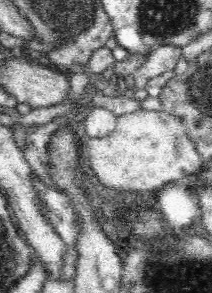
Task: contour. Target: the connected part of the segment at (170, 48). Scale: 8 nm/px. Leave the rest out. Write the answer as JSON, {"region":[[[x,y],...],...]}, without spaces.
{"region":[[[174,45],[159,46],[152,54],[148,55],[148,60],[133,73],[134,89],[124,87],[123,94],[126,98],[136,98],[136,90],[144,88],[146,82],[151,78],[154,79],[165,72],[174,70],[180,58],[182,58],[182,47]]]}

